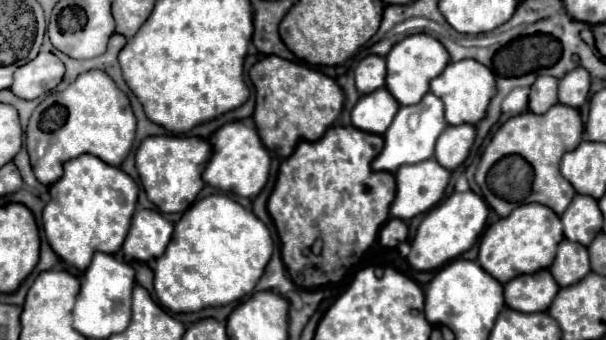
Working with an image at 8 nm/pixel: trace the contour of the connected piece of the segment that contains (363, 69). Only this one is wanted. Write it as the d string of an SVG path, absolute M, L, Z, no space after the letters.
M367 55L355 69L355 85L359 93L371 93L385 85L385 59L381 55Z

